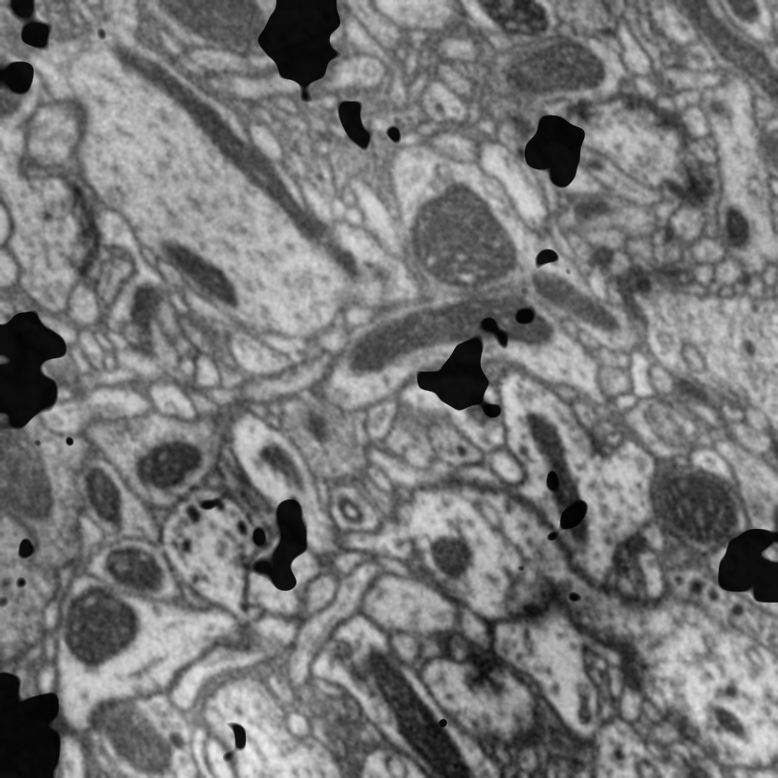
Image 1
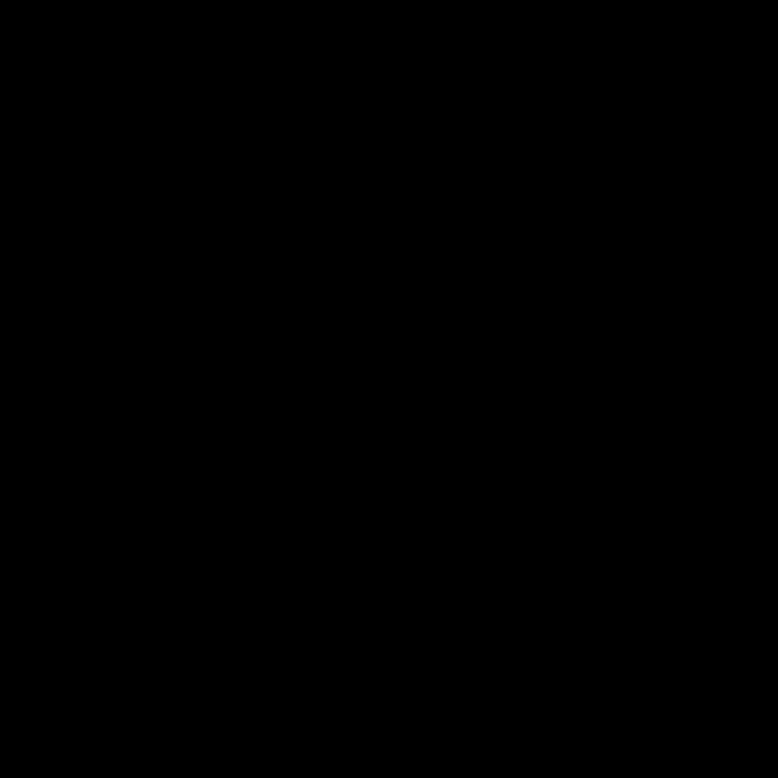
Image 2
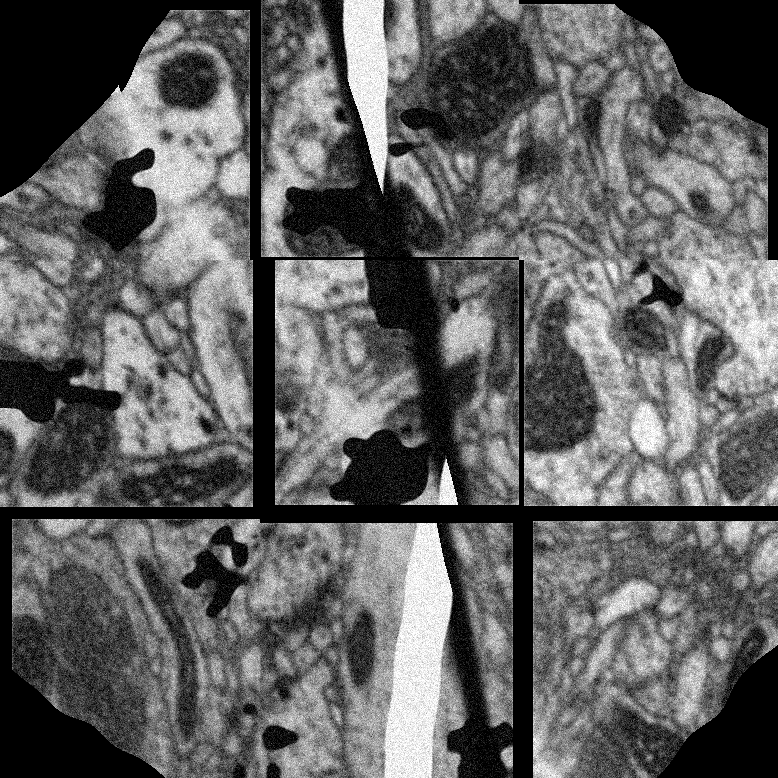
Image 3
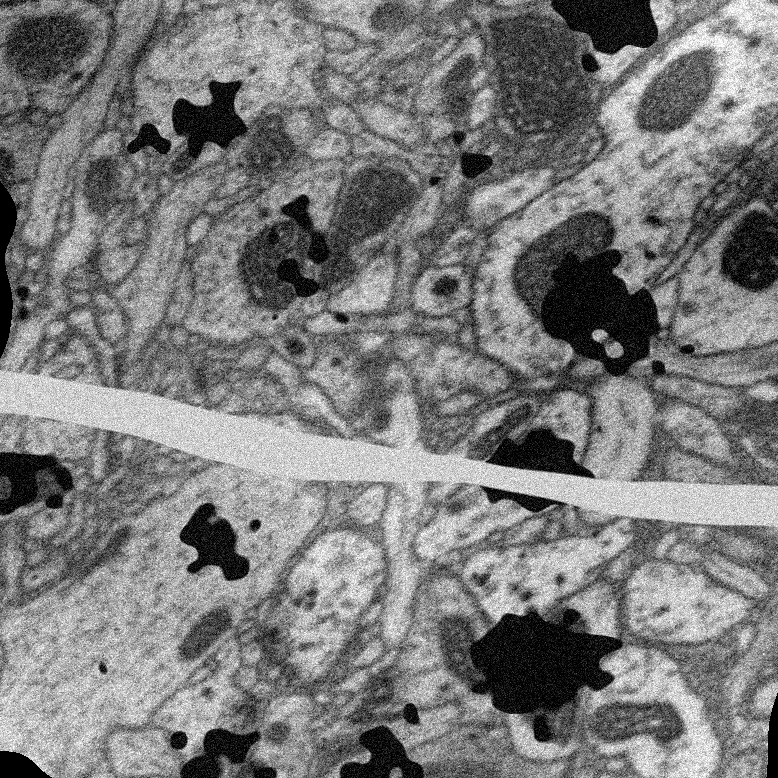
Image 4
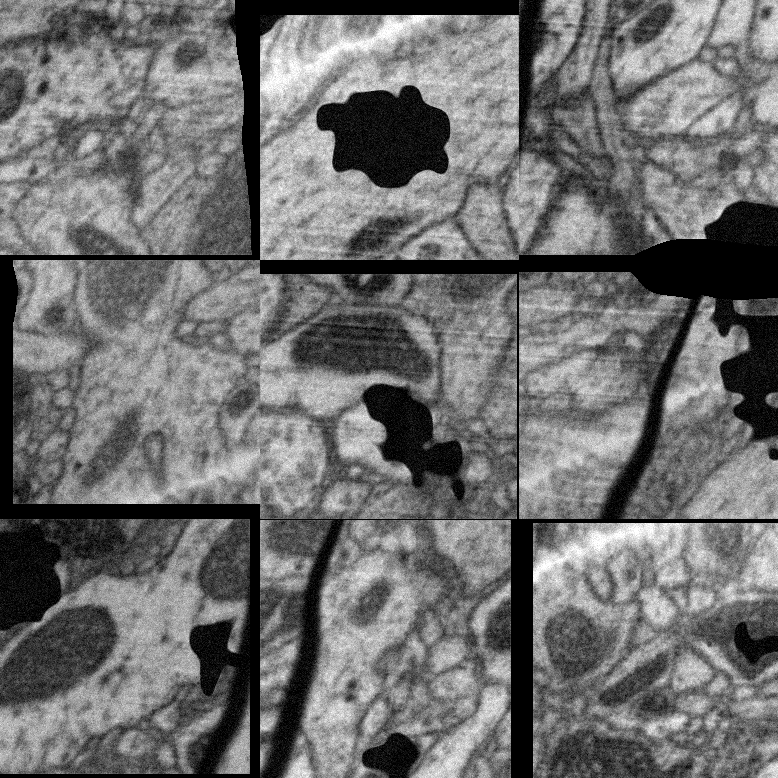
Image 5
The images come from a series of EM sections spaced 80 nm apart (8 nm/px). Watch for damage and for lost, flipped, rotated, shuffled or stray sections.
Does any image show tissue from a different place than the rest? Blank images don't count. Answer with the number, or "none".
none

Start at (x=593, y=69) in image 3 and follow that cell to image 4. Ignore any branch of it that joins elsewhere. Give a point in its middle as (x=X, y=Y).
(x=537, y=102)

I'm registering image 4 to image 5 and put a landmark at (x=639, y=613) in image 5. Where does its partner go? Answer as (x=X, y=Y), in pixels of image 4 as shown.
(x=375, y=83)

